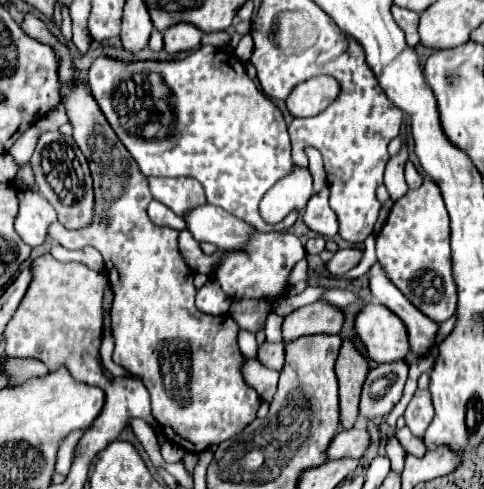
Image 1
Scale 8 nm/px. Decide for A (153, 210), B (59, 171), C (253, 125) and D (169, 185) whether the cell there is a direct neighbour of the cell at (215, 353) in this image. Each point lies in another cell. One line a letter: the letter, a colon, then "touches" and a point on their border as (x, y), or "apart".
A: touches (155, 222)
B: touches (93, 189)
C: touches (115, 132)
D: touches (149, 188)

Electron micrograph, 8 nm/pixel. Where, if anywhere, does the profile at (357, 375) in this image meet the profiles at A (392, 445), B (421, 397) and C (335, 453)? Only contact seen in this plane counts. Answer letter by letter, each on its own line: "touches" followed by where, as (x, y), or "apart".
A: apart
B: apart
C: touches (349, 428)

